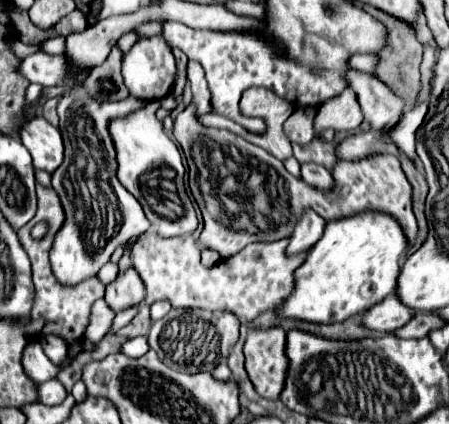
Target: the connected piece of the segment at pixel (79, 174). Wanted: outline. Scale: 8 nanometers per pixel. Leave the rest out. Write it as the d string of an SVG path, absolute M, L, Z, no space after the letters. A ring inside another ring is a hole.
M85 75L61 97L57 107L61 121L59 129L65 141L65 161L51 175L51 185L61 199L65 221L53 239L49 259L53 275L63 285L77 285L83 279L95 277L99 269L109 263L117 247L125 247L131 237L141 235L151 227L139 201L117 181L115 149L107 131L111 119L125 117L145 103L137 99L137 105L103 105L85 93L83 81ZM85 187L89 187L89 193L85 193Z

